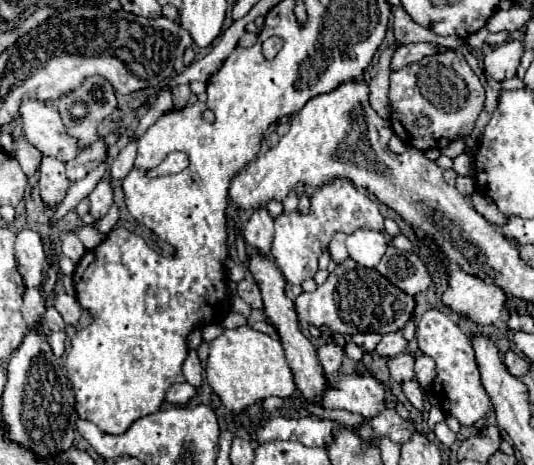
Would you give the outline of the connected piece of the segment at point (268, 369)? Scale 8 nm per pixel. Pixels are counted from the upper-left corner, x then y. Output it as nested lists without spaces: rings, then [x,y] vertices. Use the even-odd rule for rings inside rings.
[[[249,324],[239,328],[225,328],[221,336],[209,342],[209,356],[205,362],[205,380],[231,412],[241,412],[267,396],[289,398],[295,392],[293,374],[287,366],[285,350],[279,340],[253,330]]]

